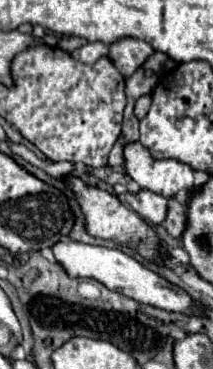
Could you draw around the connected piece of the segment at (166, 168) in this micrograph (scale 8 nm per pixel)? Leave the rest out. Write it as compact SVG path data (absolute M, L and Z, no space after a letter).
M138 141L124 145L124 173L130 175L140 189L148 189L164 197L172 197L182 189L194 187L194 171L186 163L174 159L158 161Z

